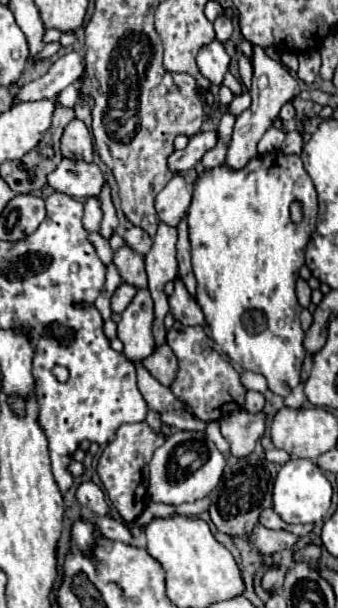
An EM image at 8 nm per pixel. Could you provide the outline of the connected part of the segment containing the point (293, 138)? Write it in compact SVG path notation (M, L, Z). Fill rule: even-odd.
M294 130L286 134L285 141L282 144L280 150L283 153L287 153L287 155L300 155L302 153L303 144L303 137L301 133Z

